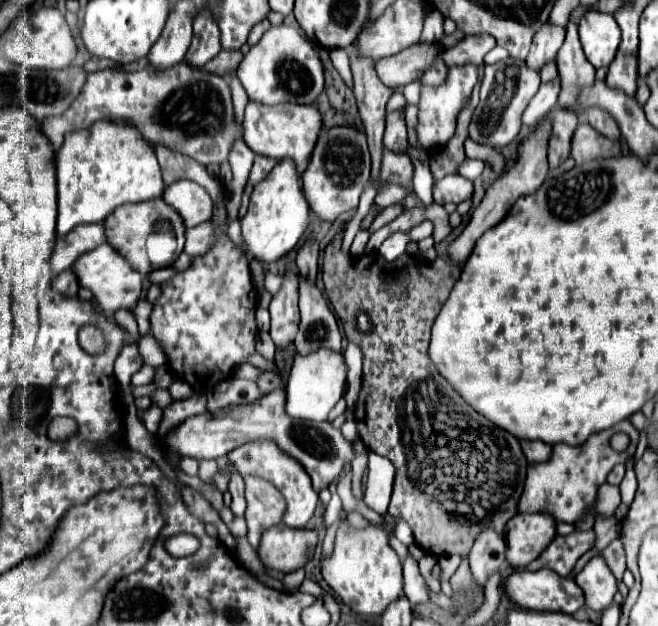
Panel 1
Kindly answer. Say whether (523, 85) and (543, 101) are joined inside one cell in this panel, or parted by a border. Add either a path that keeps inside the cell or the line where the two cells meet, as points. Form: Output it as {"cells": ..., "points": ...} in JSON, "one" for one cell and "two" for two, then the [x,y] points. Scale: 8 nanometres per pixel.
{"cells":"two","points":[[524,127],[522,124],[522,114],[525,112],[529,101],[539,90],[542,82]]}

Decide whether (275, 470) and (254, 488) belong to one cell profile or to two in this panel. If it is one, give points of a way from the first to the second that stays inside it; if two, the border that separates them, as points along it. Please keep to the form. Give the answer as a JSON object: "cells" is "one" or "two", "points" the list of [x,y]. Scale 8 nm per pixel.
{"cells":"two","points":[[244,476],[264,479],[273,484],[283,494],[287,502],[287,510],[285,511],[282,524]]}

